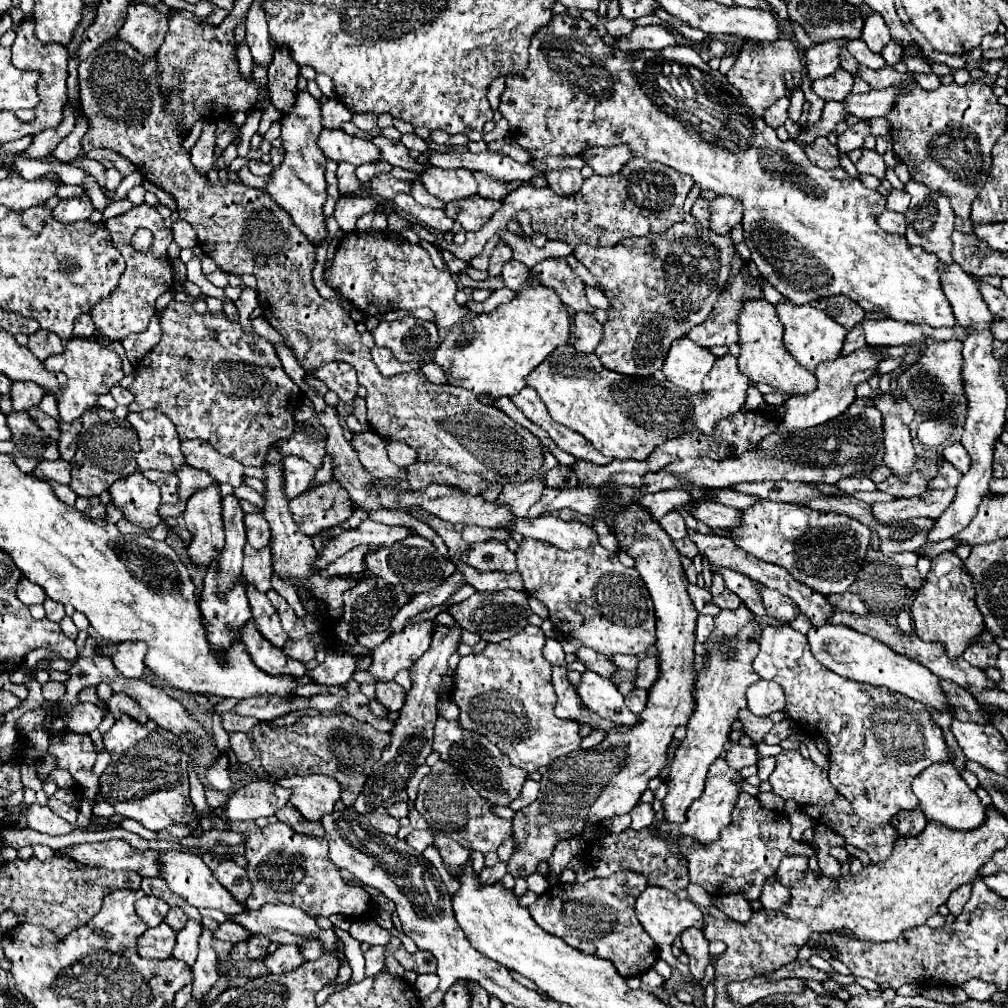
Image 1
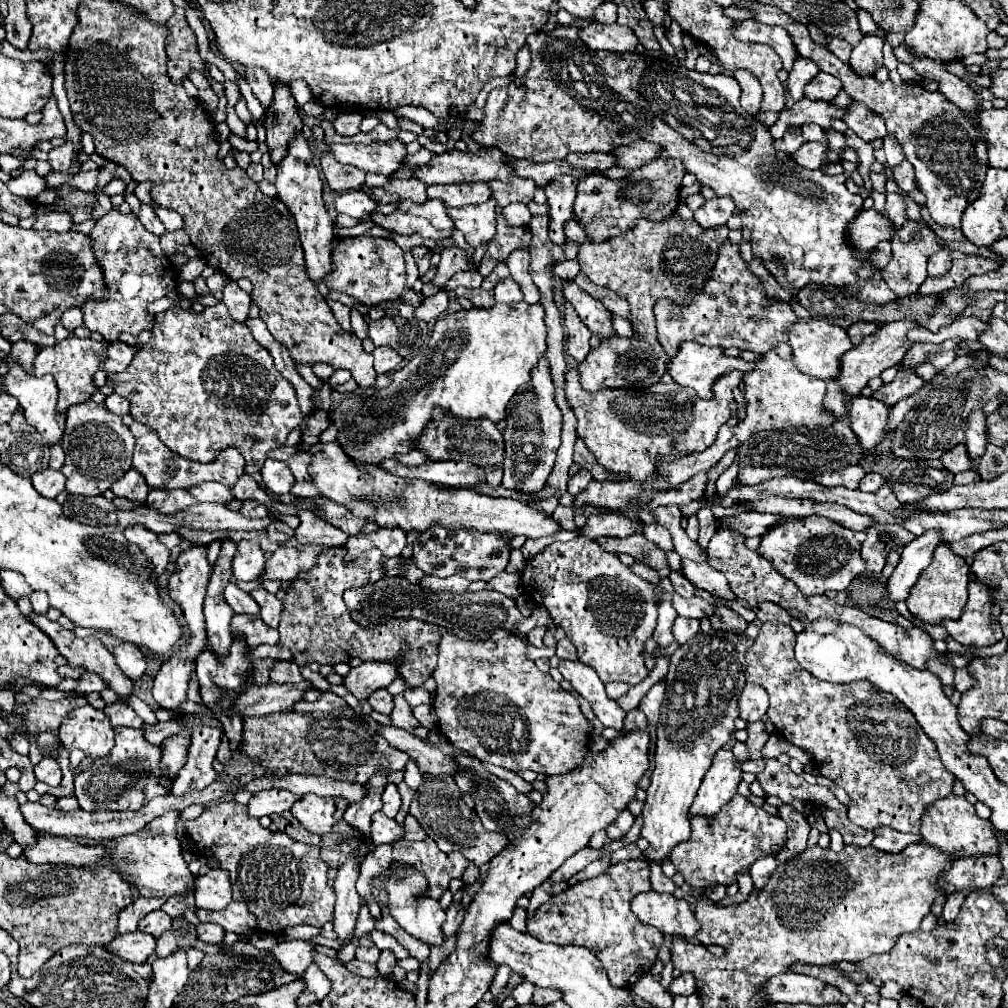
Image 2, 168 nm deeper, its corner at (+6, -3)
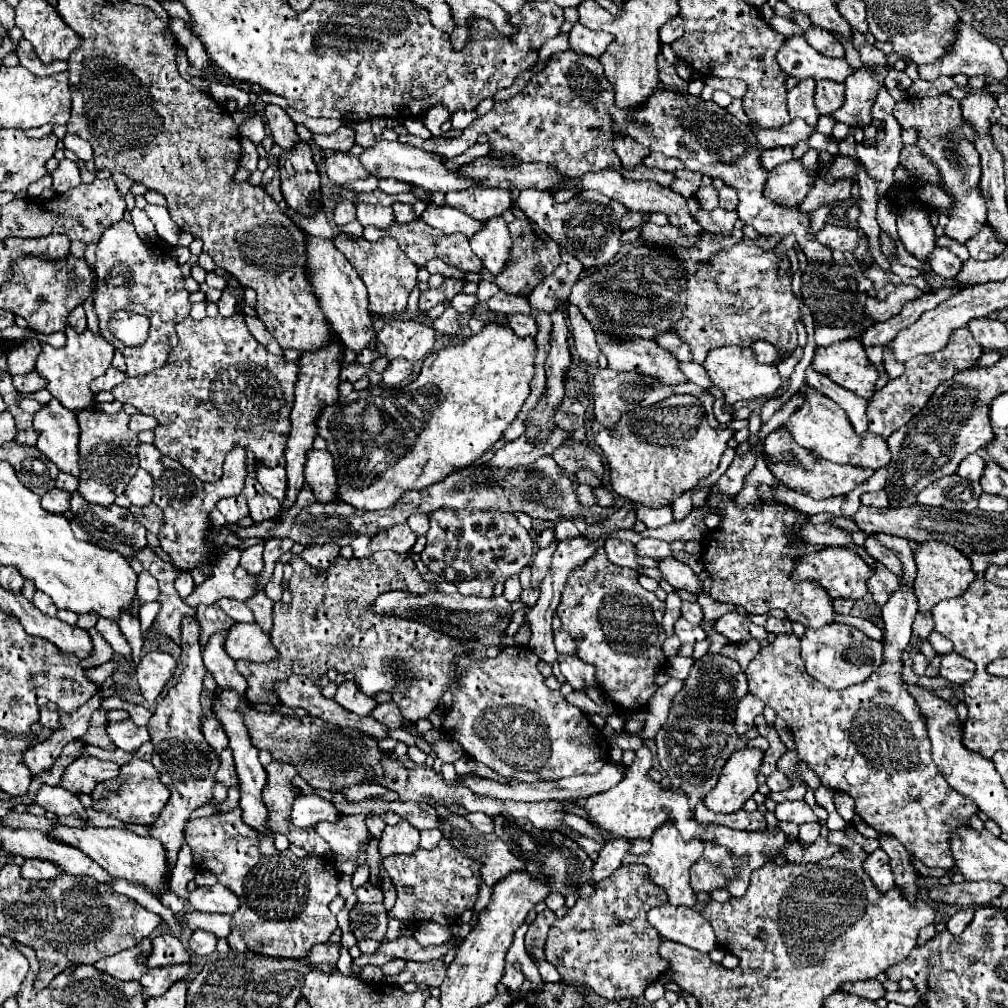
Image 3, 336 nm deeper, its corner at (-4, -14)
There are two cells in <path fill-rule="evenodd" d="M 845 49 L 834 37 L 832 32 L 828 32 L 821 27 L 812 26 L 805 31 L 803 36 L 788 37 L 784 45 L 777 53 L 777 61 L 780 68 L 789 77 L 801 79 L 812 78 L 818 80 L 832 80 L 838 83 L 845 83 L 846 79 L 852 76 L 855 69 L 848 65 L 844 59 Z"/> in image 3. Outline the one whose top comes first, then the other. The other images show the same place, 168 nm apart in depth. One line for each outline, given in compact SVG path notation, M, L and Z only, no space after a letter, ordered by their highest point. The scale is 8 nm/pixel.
M812 26L804 32L803 37L813 49L816 49L818 53L822 53L822 55L832 58L845 57L845 49L842 43L834 37L832 32L821 29L821 27Z
M803 36L788 37L777 53L780 68L789 77L832 80L845 83L855 69L844 58L832 58L818 53Z

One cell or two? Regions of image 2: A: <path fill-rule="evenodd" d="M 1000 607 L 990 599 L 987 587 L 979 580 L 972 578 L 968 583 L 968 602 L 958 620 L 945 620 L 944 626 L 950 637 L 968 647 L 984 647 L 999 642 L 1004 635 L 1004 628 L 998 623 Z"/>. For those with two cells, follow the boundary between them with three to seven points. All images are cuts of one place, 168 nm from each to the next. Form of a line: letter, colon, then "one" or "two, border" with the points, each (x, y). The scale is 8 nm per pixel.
A: one

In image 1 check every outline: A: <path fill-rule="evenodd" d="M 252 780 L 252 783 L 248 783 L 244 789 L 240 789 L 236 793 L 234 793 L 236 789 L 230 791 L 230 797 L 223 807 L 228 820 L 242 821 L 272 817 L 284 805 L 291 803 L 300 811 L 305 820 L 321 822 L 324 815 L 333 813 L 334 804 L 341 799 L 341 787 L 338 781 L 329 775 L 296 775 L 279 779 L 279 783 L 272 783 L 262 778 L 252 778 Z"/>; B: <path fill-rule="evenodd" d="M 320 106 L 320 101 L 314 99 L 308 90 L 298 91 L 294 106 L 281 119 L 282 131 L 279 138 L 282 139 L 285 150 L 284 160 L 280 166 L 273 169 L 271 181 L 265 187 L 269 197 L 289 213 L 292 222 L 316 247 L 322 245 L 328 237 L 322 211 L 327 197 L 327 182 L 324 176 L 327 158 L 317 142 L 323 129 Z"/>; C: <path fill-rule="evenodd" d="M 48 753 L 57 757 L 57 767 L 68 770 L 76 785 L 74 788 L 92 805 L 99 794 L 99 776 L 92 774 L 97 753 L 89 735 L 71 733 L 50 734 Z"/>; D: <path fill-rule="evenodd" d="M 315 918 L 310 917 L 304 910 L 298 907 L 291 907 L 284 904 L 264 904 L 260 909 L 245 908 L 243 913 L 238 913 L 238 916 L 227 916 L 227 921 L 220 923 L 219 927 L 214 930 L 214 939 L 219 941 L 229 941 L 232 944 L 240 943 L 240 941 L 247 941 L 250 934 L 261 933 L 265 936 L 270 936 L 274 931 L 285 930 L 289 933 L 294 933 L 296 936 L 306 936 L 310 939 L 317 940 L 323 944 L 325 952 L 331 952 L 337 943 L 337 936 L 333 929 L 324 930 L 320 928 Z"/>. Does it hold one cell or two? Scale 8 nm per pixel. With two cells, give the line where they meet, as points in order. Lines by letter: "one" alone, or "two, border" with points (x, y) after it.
A: two, border (279, 783), (291, 791), (289, 802)
B: one
C: one
D: two, border (227, 920), (232, 920), (243, 926), (250, 933)

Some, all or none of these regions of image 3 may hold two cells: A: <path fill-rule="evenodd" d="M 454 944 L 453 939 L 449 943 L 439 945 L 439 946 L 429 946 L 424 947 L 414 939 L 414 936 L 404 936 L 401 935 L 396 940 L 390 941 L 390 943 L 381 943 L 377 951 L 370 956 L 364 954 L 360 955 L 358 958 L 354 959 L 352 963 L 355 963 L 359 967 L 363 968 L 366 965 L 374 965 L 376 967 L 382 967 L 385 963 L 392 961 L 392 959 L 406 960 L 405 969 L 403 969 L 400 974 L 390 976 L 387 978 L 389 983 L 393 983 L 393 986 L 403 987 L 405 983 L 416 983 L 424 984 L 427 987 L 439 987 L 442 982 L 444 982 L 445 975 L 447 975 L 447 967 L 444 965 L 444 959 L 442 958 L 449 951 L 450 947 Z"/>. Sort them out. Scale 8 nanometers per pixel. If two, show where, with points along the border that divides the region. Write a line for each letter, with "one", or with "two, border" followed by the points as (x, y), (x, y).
A: two, border (441, 958), (438, 957), (425, 961), (406, 960)

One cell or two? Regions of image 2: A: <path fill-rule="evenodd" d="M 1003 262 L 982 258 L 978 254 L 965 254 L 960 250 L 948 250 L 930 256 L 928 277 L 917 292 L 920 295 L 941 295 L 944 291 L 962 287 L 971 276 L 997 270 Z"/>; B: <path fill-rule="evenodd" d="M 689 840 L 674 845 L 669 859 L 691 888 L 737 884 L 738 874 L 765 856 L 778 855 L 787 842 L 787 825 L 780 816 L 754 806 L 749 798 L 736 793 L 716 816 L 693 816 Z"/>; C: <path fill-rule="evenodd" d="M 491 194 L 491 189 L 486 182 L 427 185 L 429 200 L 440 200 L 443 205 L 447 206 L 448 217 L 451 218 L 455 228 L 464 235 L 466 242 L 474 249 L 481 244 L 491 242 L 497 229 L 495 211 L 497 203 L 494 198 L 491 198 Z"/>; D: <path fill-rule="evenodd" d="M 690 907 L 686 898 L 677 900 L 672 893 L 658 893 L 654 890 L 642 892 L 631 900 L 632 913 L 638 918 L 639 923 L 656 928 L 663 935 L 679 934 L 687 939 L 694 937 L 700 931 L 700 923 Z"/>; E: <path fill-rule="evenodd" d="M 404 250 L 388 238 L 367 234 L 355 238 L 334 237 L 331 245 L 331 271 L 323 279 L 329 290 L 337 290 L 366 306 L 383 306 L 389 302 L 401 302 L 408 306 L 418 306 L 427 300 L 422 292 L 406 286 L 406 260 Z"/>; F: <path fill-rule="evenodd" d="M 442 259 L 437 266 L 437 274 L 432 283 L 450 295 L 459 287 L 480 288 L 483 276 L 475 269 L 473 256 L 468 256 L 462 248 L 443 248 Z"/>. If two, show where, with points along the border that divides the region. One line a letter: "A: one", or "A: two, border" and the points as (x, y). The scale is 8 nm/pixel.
A: two, border (948, 250), (951, 259), (949, 269), (943, 276), (928, 277)
B: one
C: two, border (490, 198), (479, 203), (447, 207)
D: one
E: one
F: two, border (475, 269), (457, 272), (443, 288)

